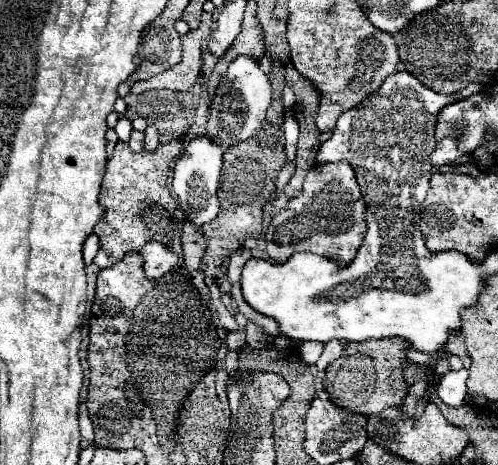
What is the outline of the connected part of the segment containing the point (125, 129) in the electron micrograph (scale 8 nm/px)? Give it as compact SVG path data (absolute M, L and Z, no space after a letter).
M122 116L122 118L116 122L114 130L116 130L116 134L118 134L118 140L128 142L128 140L130 140L130 132L132 132L132 124L130 124L130 120L128 120L128 118L124 118L124 116Z

